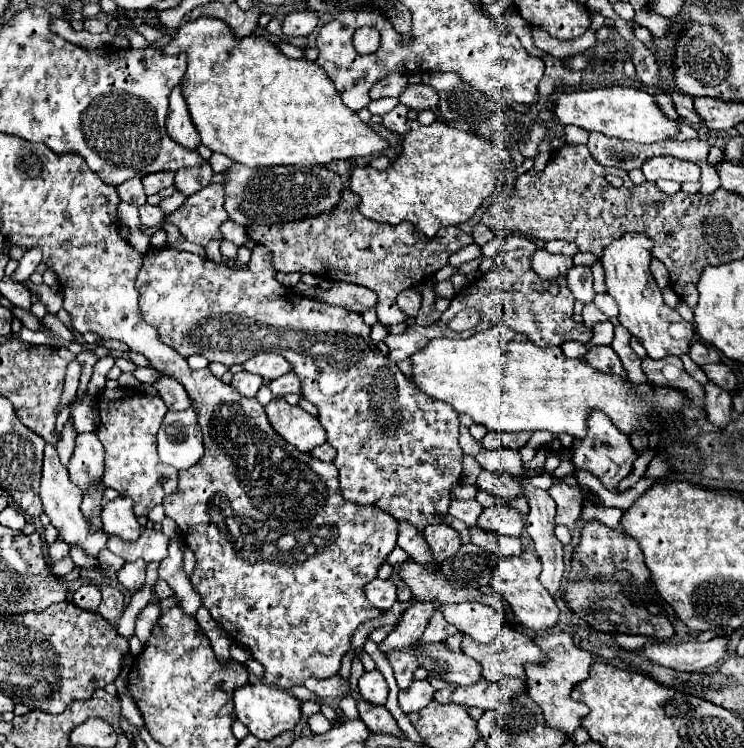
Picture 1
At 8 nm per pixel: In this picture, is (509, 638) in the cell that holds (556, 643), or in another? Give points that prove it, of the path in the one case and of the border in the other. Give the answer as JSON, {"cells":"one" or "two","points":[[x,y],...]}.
{"cells":"two","points":[[525,679],[525,666],[528,663],[538,664],[539,662],[544,662],[543,651],[534,643],[533,636]]}

